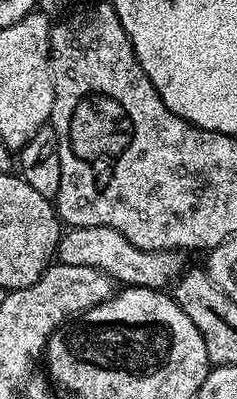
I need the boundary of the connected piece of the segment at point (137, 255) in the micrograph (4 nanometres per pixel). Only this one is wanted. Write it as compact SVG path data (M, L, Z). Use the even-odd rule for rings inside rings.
M69 227L57 243L56 258L67 265L87 265L91 269L99 269L125 287L161 289L172 284L182 274L181 255L182 252L177 249L170 251L139 249L131 245L131 241L123 237L123 233L110 227Z

